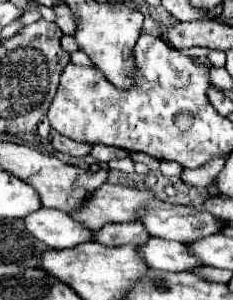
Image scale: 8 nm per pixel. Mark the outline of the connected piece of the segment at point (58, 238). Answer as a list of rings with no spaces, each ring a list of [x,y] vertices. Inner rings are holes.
[[[40,208],[26,216],[26,230],[44,242],[48,248],[74,248],[84,242],[94,242],[94,230],[74,220],[70,214],[54,208]]]

